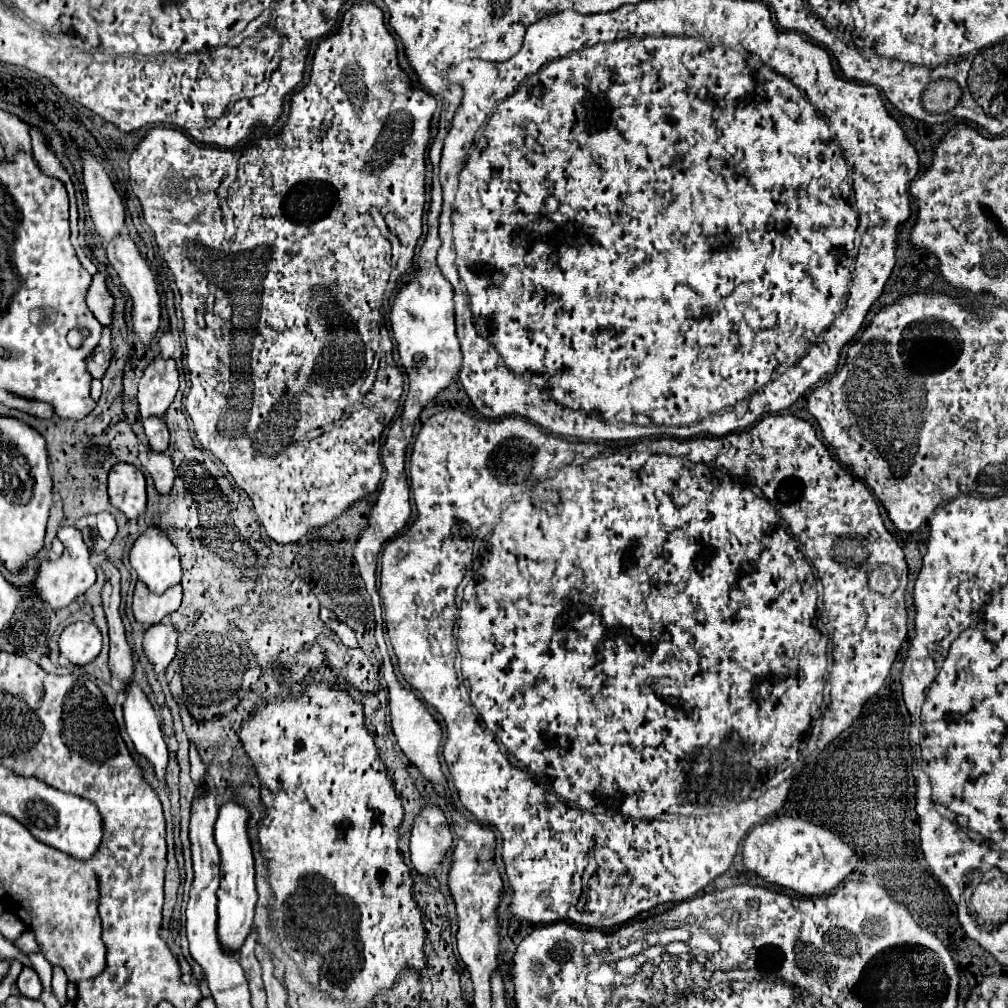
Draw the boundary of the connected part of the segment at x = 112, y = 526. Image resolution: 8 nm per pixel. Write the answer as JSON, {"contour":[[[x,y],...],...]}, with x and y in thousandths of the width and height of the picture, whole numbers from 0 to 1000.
{"contour":[[[107,507],[97,509],[97,511],[95,511],[95,525],[97,525],[99,533],[101,533],[105,539],[109,539],[109,537],[115,533],[115,525],[117,525],[113,511],[107,509]]]}

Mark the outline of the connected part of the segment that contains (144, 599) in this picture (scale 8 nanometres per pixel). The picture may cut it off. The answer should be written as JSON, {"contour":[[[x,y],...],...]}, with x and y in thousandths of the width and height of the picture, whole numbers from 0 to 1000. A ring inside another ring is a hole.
{"contour":[[[135,578],[133,584],[133,612],[139,618],[153,620],[159,618],[165,610],[173,608],[179,602],[181,596],[181,580],[169,582],[169,586],[163,586],[163,590],[153,590],[147,586],[143,578]]]}

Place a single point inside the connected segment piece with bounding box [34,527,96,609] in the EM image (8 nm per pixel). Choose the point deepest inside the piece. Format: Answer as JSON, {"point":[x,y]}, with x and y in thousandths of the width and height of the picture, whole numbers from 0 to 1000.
{"point":[59,577]}

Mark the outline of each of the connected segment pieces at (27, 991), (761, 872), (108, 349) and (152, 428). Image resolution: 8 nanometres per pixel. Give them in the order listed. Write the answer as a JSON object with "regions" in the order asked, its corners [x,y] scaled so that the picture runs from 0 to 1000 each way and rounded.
{"regions":[[[[22,961],[20,969],[18,969],[18,973],[16,973],[16,979],[18,979],[18,983],[20,983],[24,989],[28,989],[28,991],[39,991],[40,983],[42,983],[39,968],[36,967],[36,963],[32,963],[32,961]]],[[[770,811],[758,818],[750,818],[738,832],[738,858],[746,862],[752,870],[758,874],[772,878],[776,882],[784,882],[792,888],[817,888],[823,886],[827,880],[831,880],[839,868],[843,868],[849,862],[851,850],[847,844],[835,836],[833,830],[829,830],[825,824],[806,818],[796,813],[786,813],[786,811]]],[[[103,326],[103,328],[101,328],[99,344],[95,344],[95,348],[91,350],[91,354],[87,356],[87,368],[91,370],[93,376],[101,376],[101,374],[103,374],[103,368],[107,366],[109,356],[111,356],[111,338],[109,338],[109,328]]],[[[143,416],[143,428],[153,447],[167,445],[167,424],[163,416]]]]}

